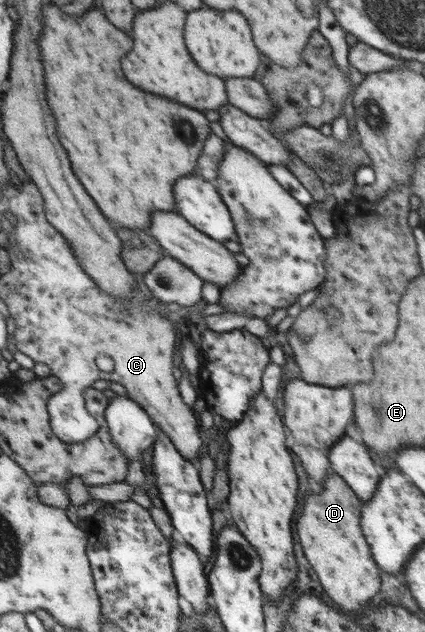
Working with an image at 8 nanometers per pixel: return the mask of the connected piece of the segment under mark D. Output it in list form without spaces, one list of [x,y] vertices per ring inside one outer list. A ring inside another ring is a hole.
[[[331,473],[327,488],[303,498],[295,532],[307,562],[313,566],[319,584],[333,604],[343,610],[359,610],[379,590],[379,570],[359,532],[359,500],[337,474]]]

